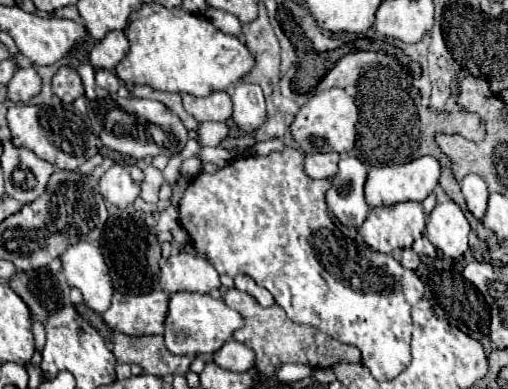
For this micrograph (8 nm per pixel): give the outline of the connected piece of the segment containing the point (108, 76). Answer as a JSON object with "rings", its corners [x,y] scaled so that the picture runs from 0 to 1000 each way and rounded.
{"rings":[[[191,177],[187,203],[191,203],[191,219],[195,219],[199,229],[211,229],[211,234],[230,234],[234,219],[238,219],[238,203],[234,203],[230,188],[219,183],[219,177]]]}

